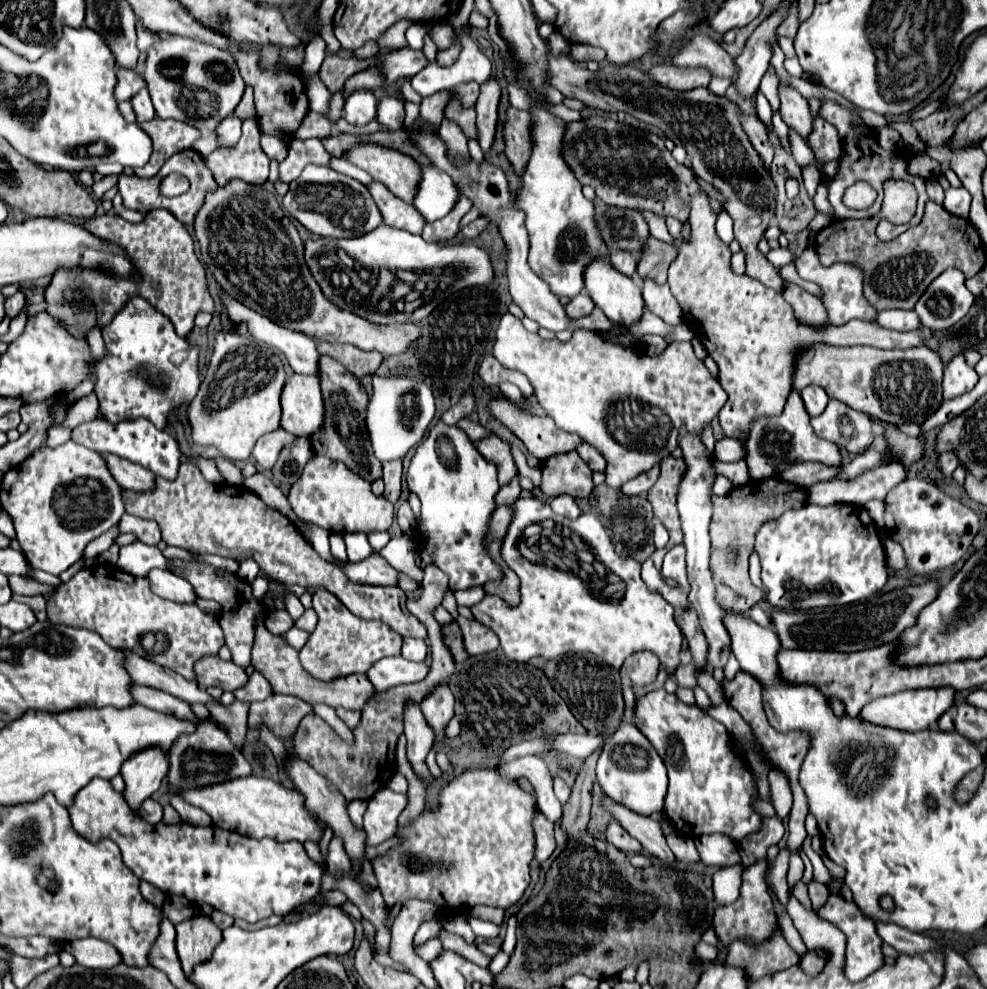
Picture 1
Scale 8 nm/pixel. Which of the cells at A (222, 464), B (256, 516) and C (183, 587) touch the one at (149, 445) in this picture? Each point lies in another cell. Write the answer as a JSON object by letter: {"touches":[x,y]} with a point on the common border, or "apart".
{"A":"apart","B":{"touches":[170,479]},"C":"apart"}

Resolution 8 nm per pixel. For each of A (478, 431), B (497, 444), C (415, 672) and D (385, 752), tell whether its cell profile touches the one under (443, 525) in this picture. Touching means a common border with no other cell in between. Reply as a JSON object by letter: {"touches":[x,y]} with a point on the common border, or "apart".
{"A":{"touches":[465,433]},"B":{"touches":[489,461]},"C":"apart","D":{"touches":[444,572]}}

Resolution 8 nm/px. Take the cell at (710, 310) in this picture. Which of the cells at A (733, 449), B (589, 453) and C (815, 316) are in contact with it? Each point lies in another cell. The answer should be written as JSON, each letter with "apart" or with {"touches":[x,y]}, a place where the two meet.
{"A":{"touches":[731,437]},"B":"apart","C":{"touches":[796,317]}}

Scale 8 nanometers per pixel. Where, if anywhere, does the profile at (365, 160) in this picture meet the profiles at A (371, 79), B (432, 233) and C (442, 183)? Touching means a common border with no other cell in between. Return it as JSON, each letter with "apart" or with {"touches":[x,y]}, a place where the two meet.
{"A":"apart","B":"apart","C":{"touches":[417,184]}}

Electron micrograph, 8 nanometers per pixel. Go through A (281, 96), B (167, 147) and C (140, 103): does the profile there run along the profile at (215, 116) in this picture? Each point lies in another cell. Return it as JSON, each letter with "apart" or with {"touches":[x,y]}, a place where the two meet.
{"A":{"touches":[238,67]},"B":{"touches":[181,121]},"C":{"touches":[151,100]}}

